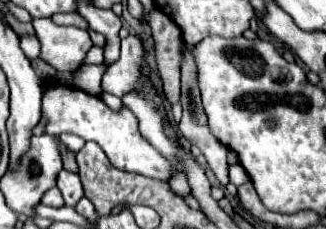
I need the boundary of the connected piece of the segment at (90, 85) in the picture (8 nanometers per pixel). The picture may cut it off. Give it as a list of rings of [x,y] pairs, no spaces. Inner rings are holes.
[[[85,65],[77,71],[77,77],[75,77],[75,85],[79,89],[85,89],[85,93],[93,93],[93,95],[99,95],[99,81],[101,81],[101,75],[105,73],[105,65]]]

